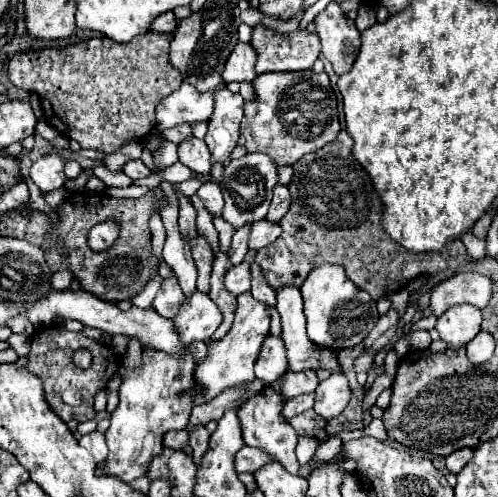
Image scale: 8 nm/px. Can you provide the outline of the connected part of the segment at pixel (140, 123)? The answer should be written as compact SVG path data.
M150 31L126 45L106 37L94 37L60 49L48 47L38 51L18 51L8 63L8 77L16 87L38 93L44 117L58 133L78 141L82 149L116 153L122 145L130 141L140 143L156 129L156 105L182 85L180 73L170 65L168 59L170 41L172 33Z

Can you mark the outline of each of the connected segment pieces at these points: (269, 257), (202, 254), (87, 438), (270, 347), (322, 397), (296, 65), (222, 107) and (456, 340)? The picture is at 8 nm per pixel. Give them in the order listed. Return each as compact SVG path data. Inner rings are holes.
M346 129L338 137L294 163L294 177L288 185L292 205L282 217L282 237L260 249L256 261L264 271L272 289L282 285L300 287L306 275L322 263L338 263L346 267L348 277L374 299L392 295L412 283L418 275L436 275L444 269L468 269L468 253L460 239L448 241L438 253L414 253L398 245L382 229L382 199L378 197L370 175L352 155L352 137Z
M194 237L190 241L190 247L192 247L192 257L196 261L196 267L198 267L196 289L200 293L208 293L210 291L210 273L212 273L212 249L204 237Z
M98 431L84 435L84 437L80 439L80 445L82 445L84 449L88 449L88 451L94 455L96 463L102 463L102 461L106 459L106 455L108 455L108 447L106 447L104 435L98 433Z
M266 337L262 345L262 353L258 357L256 365L256 377L264 383L274 383L288 367L288 357L286 357L286 345L278 337Z
M336 371L328 379L320 381L320 385L316 389L314 411L330 421L344 411L344 407L350 401L350 395L352 395L352 391L350 391L346 375L342 371Z
M256 25L250 41L258 53L256 73L268 71L306 71L320 57L320 41L316 33L294 31L292 35L276 35Z
M228 89L220 91L216 97L214 117L206 133L210 145L211 164L224 163L240 137L240 121L244 117L244 99L240 93L230 93Z
M454 305L438 317L436 329L440 333L440 339L446 341L450 347L464 347L478 335L480 323L480 309L474 309L472 305Z

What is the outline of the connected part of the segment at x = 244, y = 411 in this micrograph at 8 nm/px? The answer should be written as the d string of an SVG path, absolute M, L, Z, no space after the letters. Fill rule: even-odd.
M264 387L256 397L242 403L242 407L238 409L242 439L250 447L258 447L258 449L266 449L266 453L274 453L274 457L278 457L278 461L282 463L282 467L288 473L298 475L300 465L298 465L298 459L294 455L298 435L294 433L294 429L286 421L282 421L282 405L284 405L284 397L274 393L272 387Z

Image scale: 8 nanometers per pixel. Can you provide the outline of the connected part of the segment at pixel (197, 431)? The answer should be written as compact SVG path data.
M196 425L190 433L190 447L192 447L192 459L198 463L202 459L202 453L206 453L208 449L208 439L210 439L210 433L206 431L204 425Z

